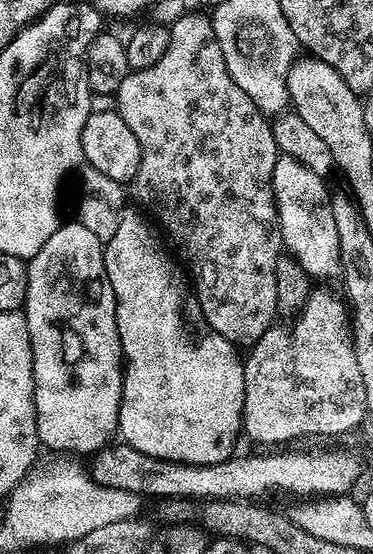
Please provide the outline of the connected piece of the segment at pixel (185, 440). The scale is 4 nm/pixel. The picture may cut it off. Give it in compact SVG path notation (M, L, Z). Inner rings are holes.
M131 209L124 210L123 218L120 219L117 225L117 233L113 233L113 237L106 240L103 249L105 273L109 277L109 285L113 285L113 293L115 294L117 333L121 337L123 357L125 360L123 400L121 401L121 409L119 410L118 438L141 453L149 453L149 457L157 457L158 459L164 459L173 463L194 463L198 467L209 465L210 463L221 463L236 454L235 442L241 439L243 406L245 405L244 356L241 354L240 348L229 341L225 341L225 337L221 337L221 333L217 333L217 329L213 329L209 325L209 321L203 311L196 309L197 303L193 298L193 287L189 282L188 276L185 274L184 268L174 258L171 260L167 256L168 248L165 246L164 240L162 238L159 240L155 236L156 228L154 226L152 227L137 212L131 211Z

